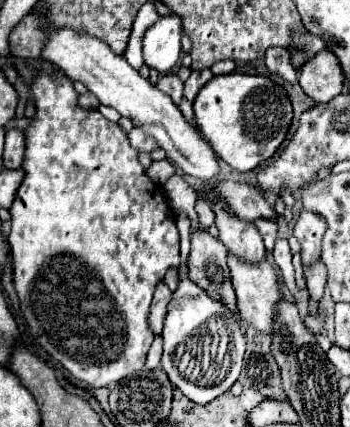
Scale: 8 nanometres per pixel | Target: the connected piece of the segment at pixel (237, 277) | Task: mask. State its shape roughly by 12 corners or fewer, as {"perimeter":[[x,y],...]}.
{"perimeter":[[227,258],[239,322],[271,336],[283,298],[275,266]]}

